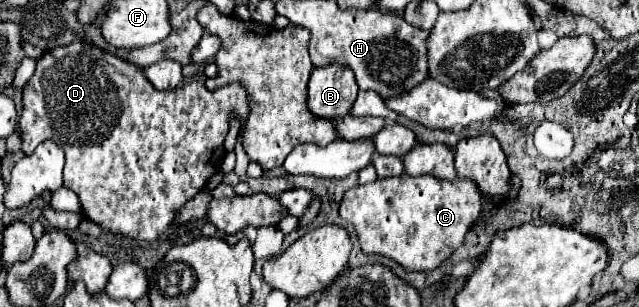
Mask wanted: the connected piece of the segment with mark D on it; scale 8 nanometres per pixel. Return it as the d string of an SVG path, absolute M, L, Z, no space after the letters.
M74 41L70 45L64 45L64 47L56 47L48 53L44 53L40 59L36 59L36 71L32 75L32 79L24 85L22 89L22 101L24 101L24 109L22 109L22 115L20 115L20 121L18 121L18 129L20 129L20 137L22 137L22 151L26 155L30 155L36 145L40 145L42 141L46 139L54 139L66 153L66 165L64 165L64 185L68 185L80 199L82 203L82 213L86 215L86 219L114 231L114 233L122 233L122 235L128 235L128 237L136 237L136 239L146 239L146 241L154 241L158 239L166 227L170 227L174 215L180 211L180 207L192 199L200 189L206 187L208 179L220 169L220 161L224 159L224 137L228 135L228 129L230 129L230 117L234 115L238 121L246 121L248 115L250 115L250 95L248 95L248 89L246 85L242 83L230 83L230 85L224 85L216 91L208 91L204 83L200 81L192 81L192 83L186 83L186 85L180 85L172 91L158 91L152 83L148 83L148 79L144 77L142 69L112 55L112 53L106 53L90 43L82 43L82 41Z

